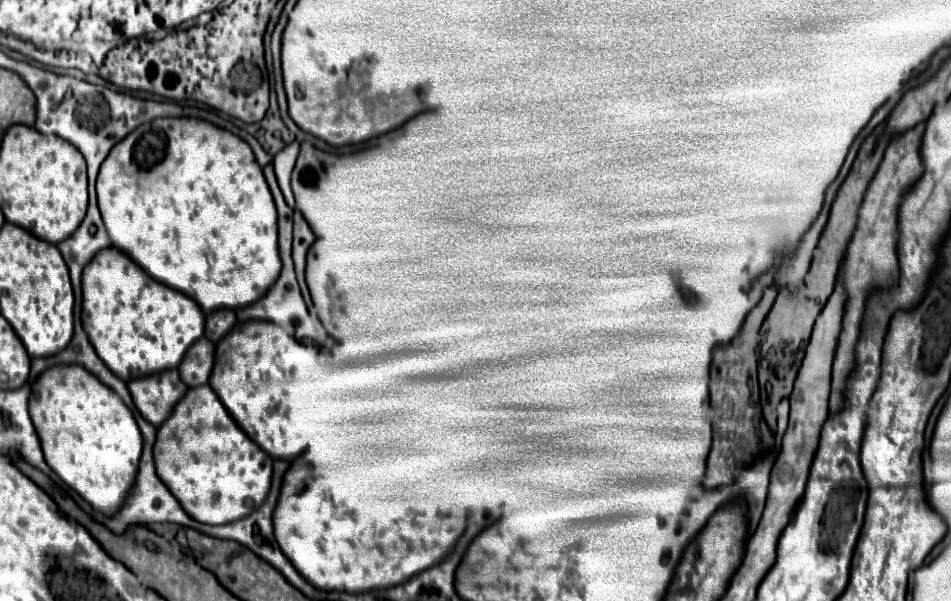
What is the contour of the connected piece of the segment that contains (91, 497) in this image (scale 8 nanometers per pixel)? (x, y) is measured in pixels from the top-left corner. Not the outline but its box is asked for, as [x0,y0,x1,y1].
[29,366,143,518]

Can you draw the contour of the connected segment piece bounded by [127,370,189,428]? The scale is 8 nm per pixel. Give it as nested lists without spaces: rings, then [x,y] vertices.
[[[163,370],[141,380],[131,380],[127,386],[141,416],[157,428],[167,420],[167,416],[171,416],[175,404],[189,390],[177,370]]]

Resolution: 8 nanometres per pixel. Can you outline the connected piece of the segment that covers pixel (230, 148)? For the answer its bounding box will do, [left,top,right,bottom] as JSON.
[97,118,281,314]

